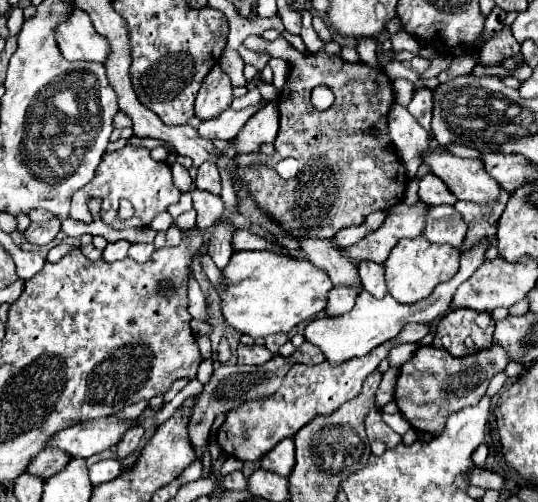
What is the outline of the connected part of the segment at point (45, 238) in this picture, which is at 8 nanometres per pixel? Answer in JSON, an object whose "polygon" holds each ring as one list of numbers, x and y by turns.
{"polygon":[[54,218,50,222,30,222,30,226,24,230,24,236,28,242,36,246,44,246,56,238,60,232,60,220]]}

